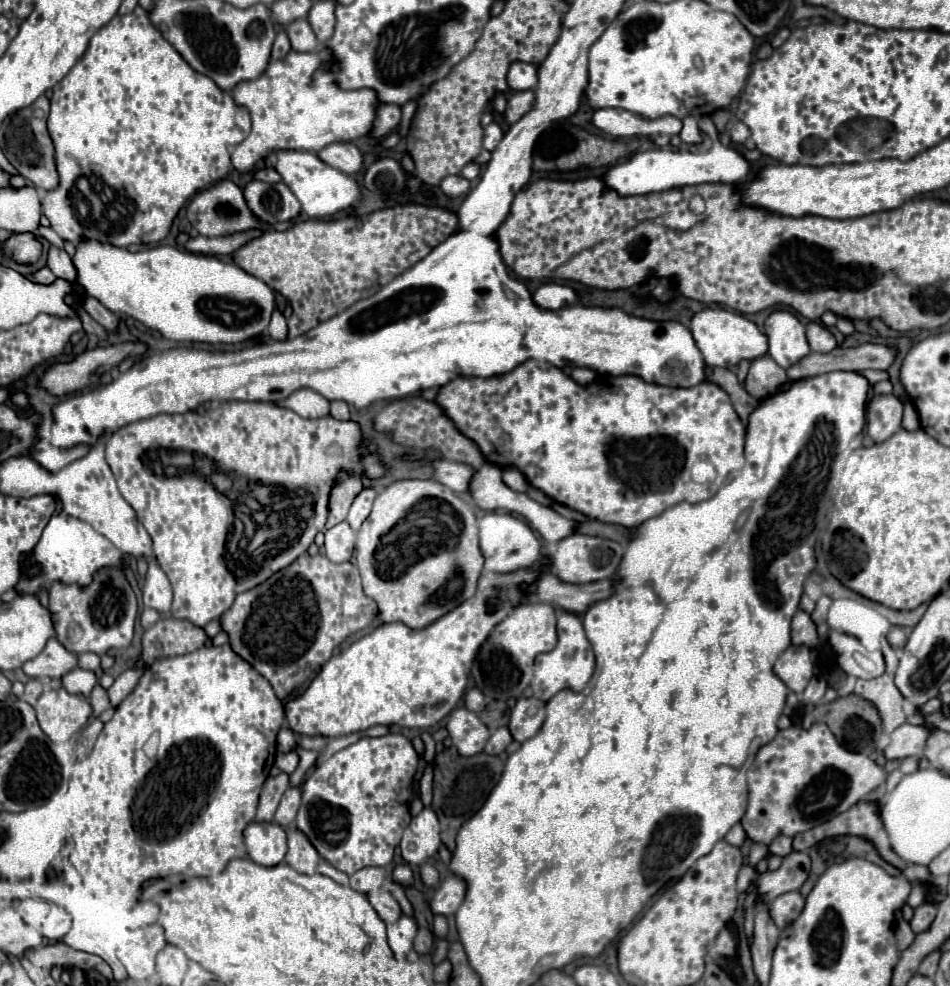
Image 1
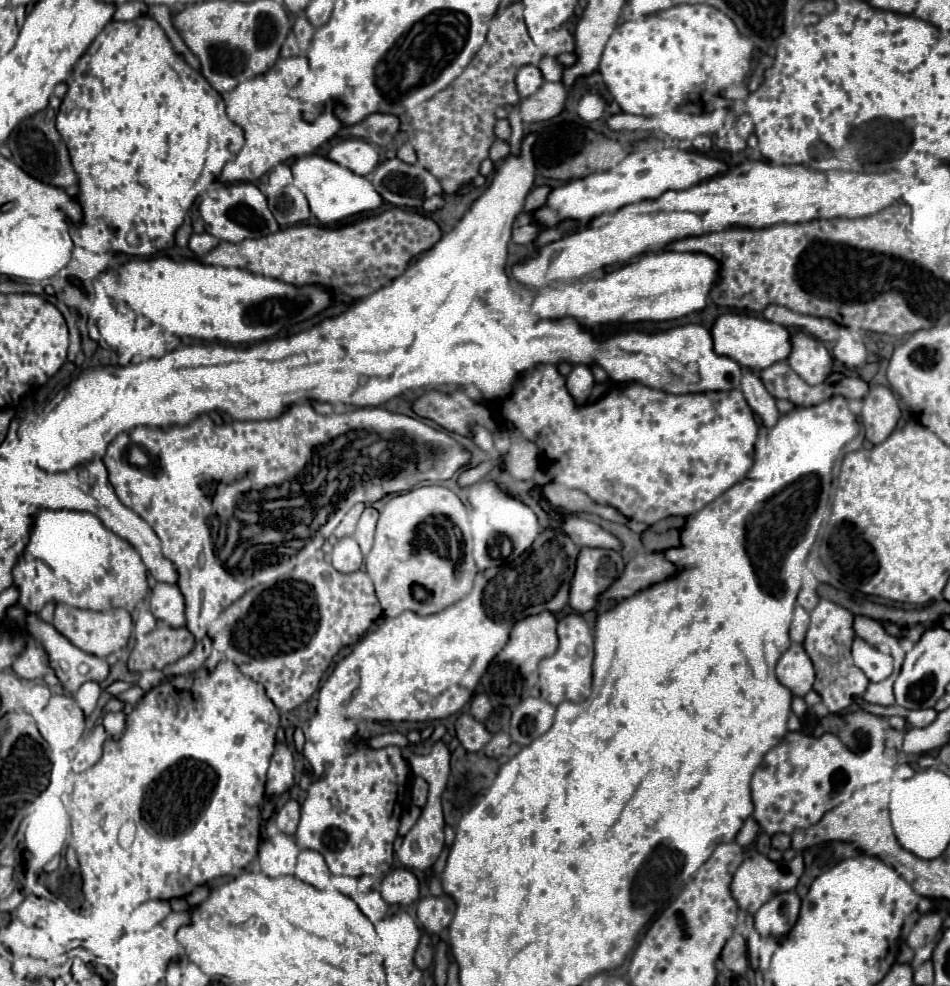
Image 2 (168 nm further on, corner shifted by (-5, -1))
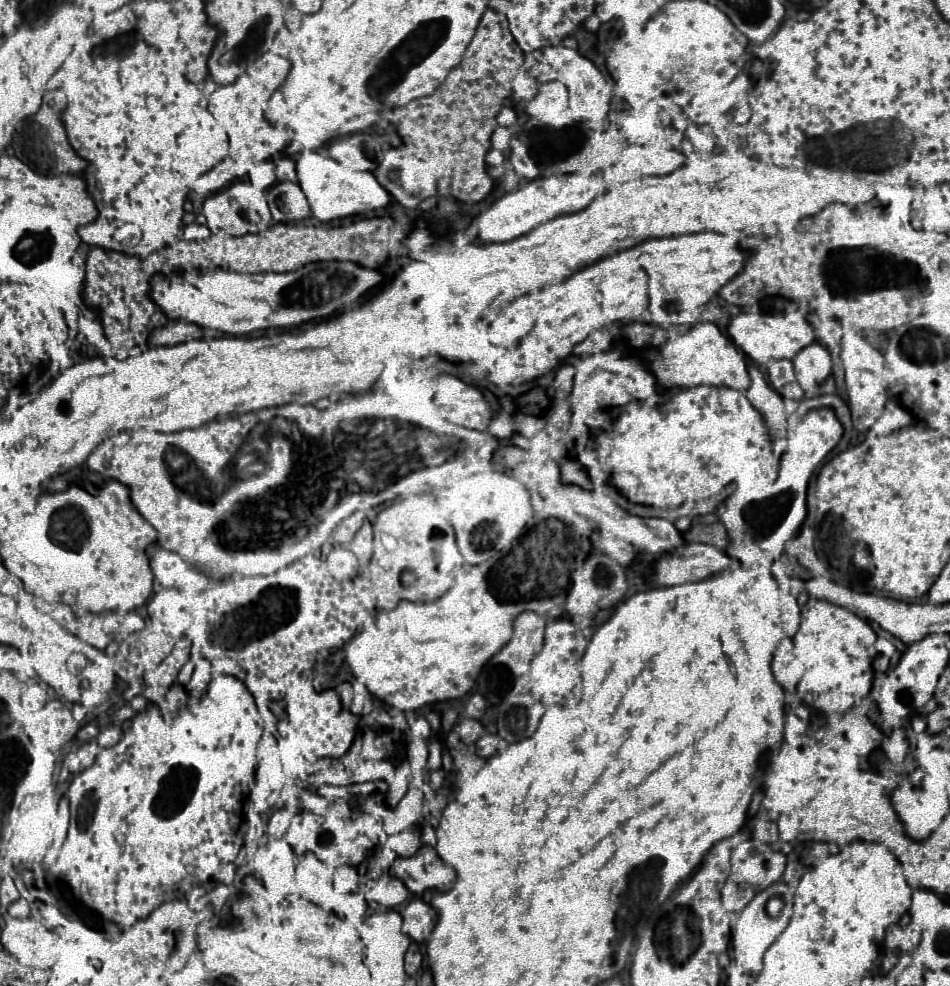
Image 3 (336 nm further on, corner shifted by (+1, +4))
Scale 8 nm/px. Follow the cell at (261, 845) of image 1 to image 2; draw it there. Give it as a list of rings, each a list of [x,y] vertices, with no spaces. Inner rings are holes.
[[[278,832],[278,834],[262,840],[258,846],[260,870],[272,878],[292,874],[298,852],[300,852],[300,848],[298,848],[296,840],[292,836],[286,836],[284,832]]]

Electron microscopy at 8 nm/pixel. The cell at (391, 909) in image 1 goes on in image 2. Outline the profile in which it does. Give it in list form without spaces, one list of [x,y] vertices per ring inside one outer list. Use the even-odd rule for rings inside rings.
[[[370,890],[370,892],[364,894],[364,896],[356,896],[356,902],[358,902],[358,908],[360,908],[372,922],[384,920],[386,914],[388,914],[388,904],[384,902],[384,898],[380,896],[378,890]]]

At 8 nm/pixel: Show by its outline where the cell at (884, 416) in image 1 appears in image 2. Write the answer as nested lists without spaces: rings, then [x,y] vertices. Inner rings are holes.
[[[874,386],[872,392],[862,400],[860,416],[866,438],[872,444],[880,444],[896,428],[900,420],[900,406],[890,388]]]

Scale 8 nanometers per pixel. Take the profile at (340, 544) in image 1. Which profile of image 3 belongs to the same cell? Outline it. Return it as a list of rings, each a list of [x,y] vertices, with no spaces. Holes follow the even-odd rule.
[[[342,545],[332,547],[332,551],[326,557],[326,565],[328,565],[330,573],[340,581],[346,581],[346,579],[352,579],[358,575],[356,555],[348,547],[342,547]]]

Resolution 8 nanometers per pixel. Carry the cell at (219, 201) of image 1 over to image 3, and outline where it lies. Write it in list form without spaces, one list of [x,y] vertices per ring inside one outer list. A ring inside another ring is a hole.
[[[234,181],[228,187],[212,193],[202,207],[202,215],[206,217],[206,227],[212,233],[220,235],[248,235],[258,233],[264,227],[272,225],[272,215],[266,203],[266,195],[262,191],[256,191],[248,181]]]

